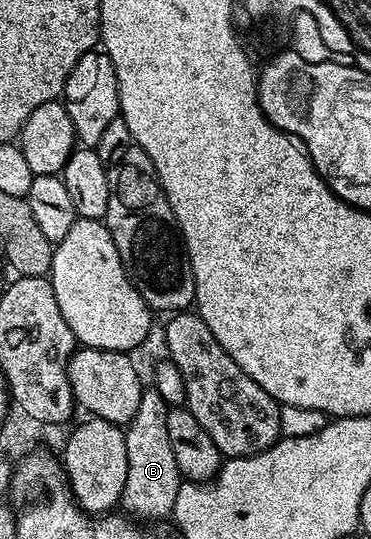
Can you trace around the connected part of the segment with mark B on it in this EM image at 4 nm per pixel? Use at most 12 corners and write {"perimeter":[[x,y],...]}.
{"perimeter":[[150,385],[125,424],[121,508],[173,516],[184,477],[168,441],[171,404]]}

